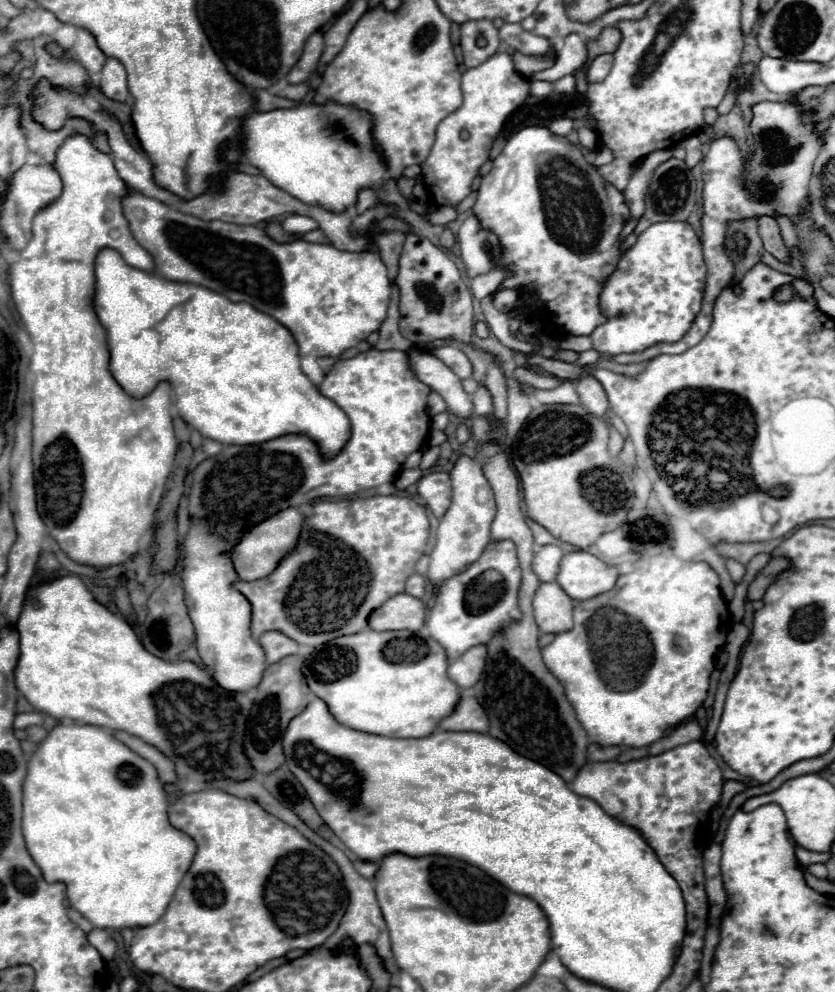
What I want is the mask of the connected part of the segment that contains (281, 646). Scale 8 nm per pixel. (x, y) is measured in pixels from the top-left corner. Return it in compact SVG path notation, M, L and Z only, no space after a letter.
M264 632L260 636L260 644L262 644L264 652L266 652L268 664L280 662L286 656L298 654L298 648L300 648L292 638L284 636L282 632Z

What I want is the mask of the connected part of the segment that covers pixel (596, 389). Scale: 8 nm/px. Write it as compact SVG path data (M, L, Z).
M582 376L576 382L576 390L580 394L580 402L582 406L586 406L586 410L594 416L602 416L608 408L608 396L602 388L602 384L594 378L594 376Z

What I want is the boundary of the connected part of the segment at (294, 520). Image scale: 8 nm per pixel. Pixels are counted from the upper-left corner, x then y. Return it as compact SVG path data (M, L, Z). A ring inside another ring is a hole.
M286 508L276 516L270 516L268 520L258 524L256 528L252 528L252 532L246 532L244 540L240 540L240 544L232 550L234 568L240 580L260 580L272 574L280 564L280 560L296 548L302 524L304 524L304 514L298 508Z

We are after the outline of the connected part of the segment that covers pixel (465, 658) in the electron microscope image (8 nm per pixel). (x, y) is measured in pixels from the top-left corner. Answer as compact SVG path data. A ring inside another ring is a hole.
M474 646L474 648L466 650L458 660L450 662L448 676L458 684L460 690L472 688L482 676L484 662L486 662L484 646Z

